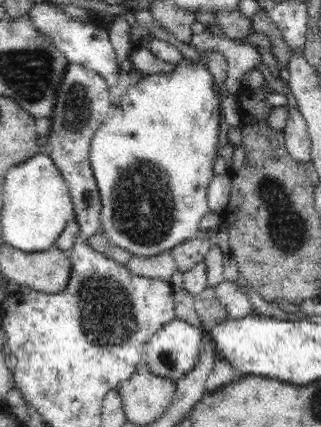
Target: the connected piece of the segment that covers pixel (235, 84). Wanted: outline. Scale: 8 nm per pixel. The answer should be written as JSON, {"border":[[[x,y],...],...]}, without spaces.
{"border":[[[204,31],[199,35],[193,35],[189,45],[198,52],[203,50],[217,51],[225,56],[228,65],[225,89],[232,94],[244,89],[243,73],[249,69],[256,69],[257,63],[261,63],[261,57],[252,44],[240,45],[226,36],[212,37],[210,33]]]}

